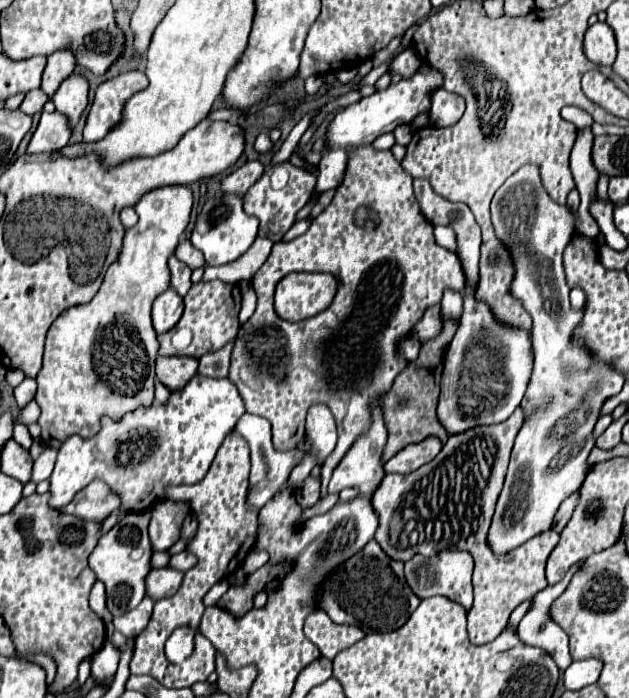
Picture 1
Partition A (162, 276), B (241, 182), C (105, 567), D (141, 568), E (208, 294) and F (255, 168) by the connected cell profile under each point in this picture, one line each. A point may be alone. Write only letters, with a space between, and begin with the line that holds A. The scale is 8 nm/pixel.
A
B F
C D
E

